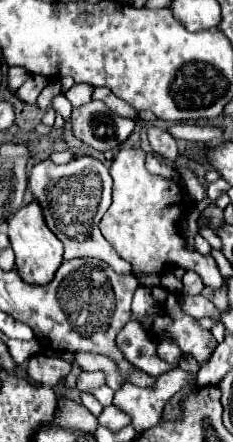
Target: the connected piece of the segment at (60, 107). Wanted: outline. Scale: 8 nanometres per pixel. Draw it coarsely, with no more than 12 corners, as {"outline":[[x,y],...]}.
{"outline":[[55,96],[51,106],[69,122],[73,106],[65,96]]}

